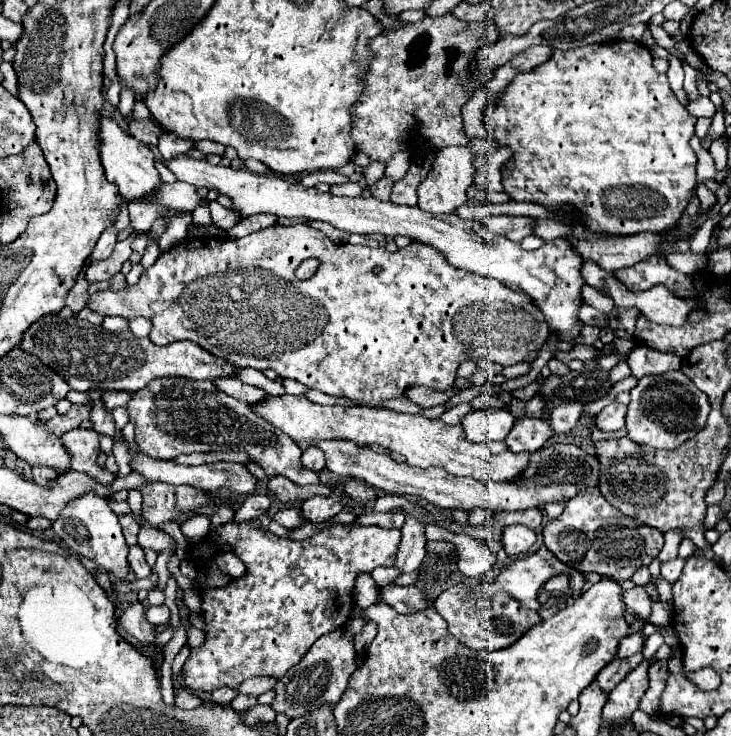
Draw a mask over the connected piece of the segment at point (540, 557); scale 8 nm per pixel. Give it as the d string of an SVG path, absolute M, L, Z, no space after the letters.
M543 547L543 549L539 549L537 553L531 553L531 555L523 557L523 559L517 559L513 565L505 567L505 569L501 571L501 575L497 575L493 581L483 583L483 585L477 589L475 597L477 597L477 599L487 599L487 597L489 597L489 595L493 595L497 589L505 589L509 595L513 595L515 599L519 599L525 607L541 609L541 603L539 603L541 587L543 587L543 583L545 583L545 581L549 581L553 575L559 575L559 573L567 573L567 575L571 577L571 585L569 585L569 593L571 593L571 595L581 593L581 591L583 591L583 587L589 583L589 581L587 581L587 577L585 577L585 573L579 573L577 569L573 569L573 567L569 567L569 565L565 565L565 563L557 561L557 557L555 557L549 549L545 549L545 547Z

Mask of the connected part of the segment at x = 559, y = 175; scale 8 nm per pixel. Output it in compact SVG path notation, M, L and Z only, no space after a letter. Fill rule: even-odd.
M611 41L603 45L585 45L569 51L559 51L555 49L551 59L545 61L543 65L535 67L529 73L521 73L513 79L513 83L507 87L507 91L497 97L495 103L487 107L487 131L489 135L499 141L501 145L509 145L513 149L513 159L503 167L503 189L513 201L527 201L527 203L537 203L553 213L559 213L559 221L565 225L583 225L589 227L589 231L597 231L597 235L635 235L641 231L657 233L669 231L673 223L677 223L679 215L687 207L689 199L697 191L697 157L689 145L689 139L693 137L695 129L695 117L689 115L689 111L677 101L673 95L667 79L663 73L657 73L651 65L653 57L649 49L643 43L631 43L631 41ZM569 205L573 207L573 213L563 211L563 207Z

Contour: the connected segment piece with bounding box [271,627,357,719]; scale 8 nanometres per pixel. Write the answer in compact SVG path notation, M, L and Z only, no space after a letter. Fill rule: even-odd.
M339 627L337 631L325 633L323 637L319 637L309 647L309 651L303 655L303 659L297 665L293 665L285 673L285 677L281 677L277 681L277 685L273 687L277 693L275 701L271 703L273 709L277 713L285 713L289 719L295 719L295 717L301 717L323 703L335 705L341 699L341 695L347 687L347 681L357 667L353 641L355 641L353 633L347 627Z

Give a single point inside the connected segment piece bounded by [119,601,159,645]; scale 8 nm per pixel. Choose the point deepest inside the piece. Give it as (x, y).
(133, 620)

